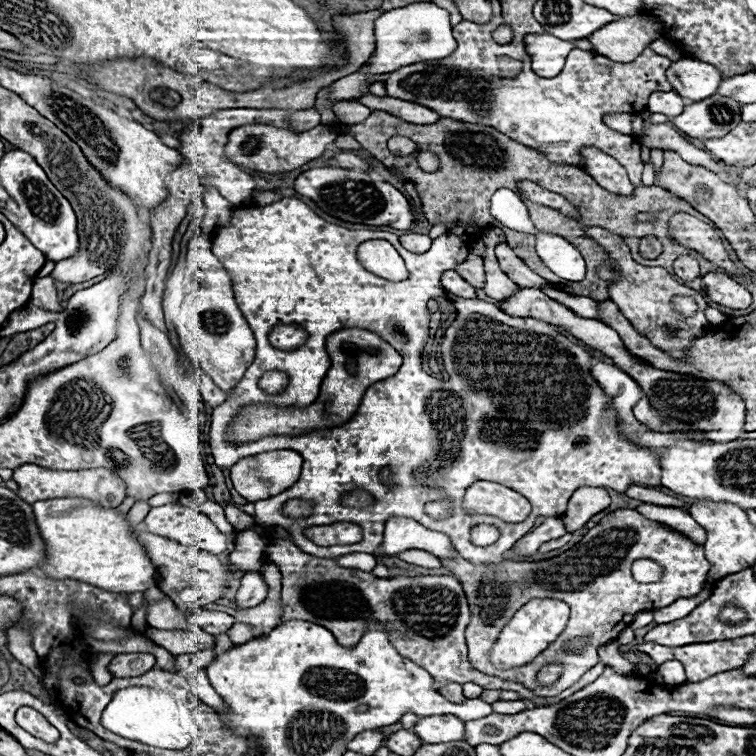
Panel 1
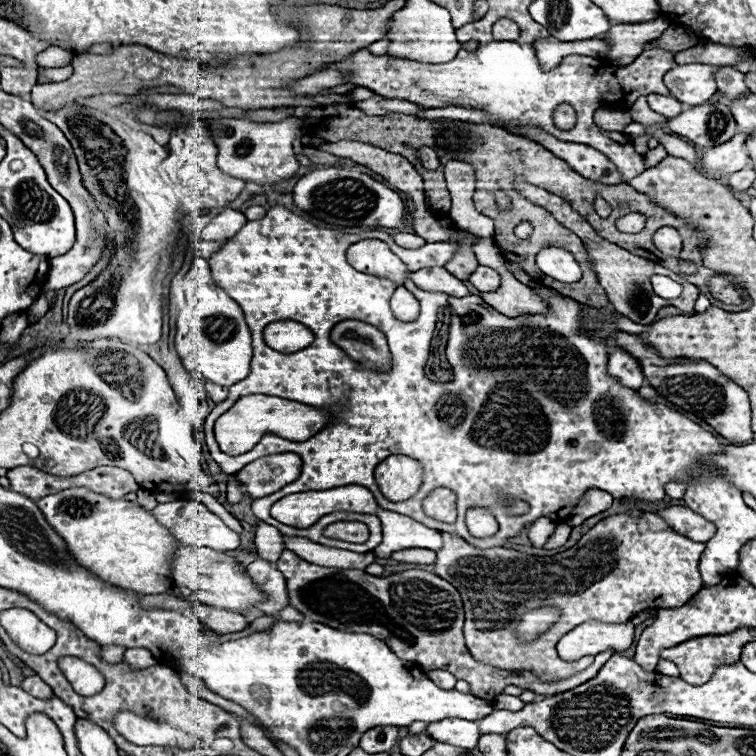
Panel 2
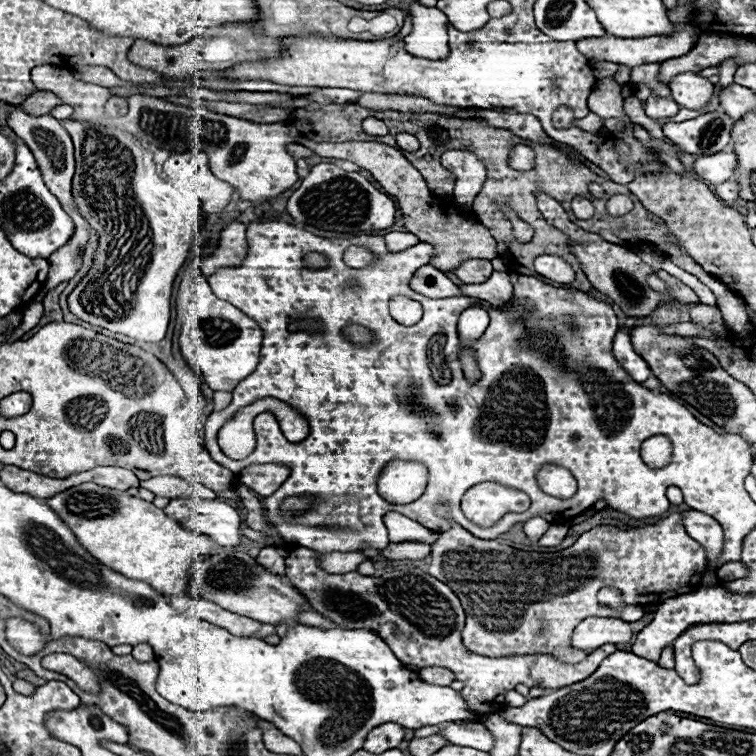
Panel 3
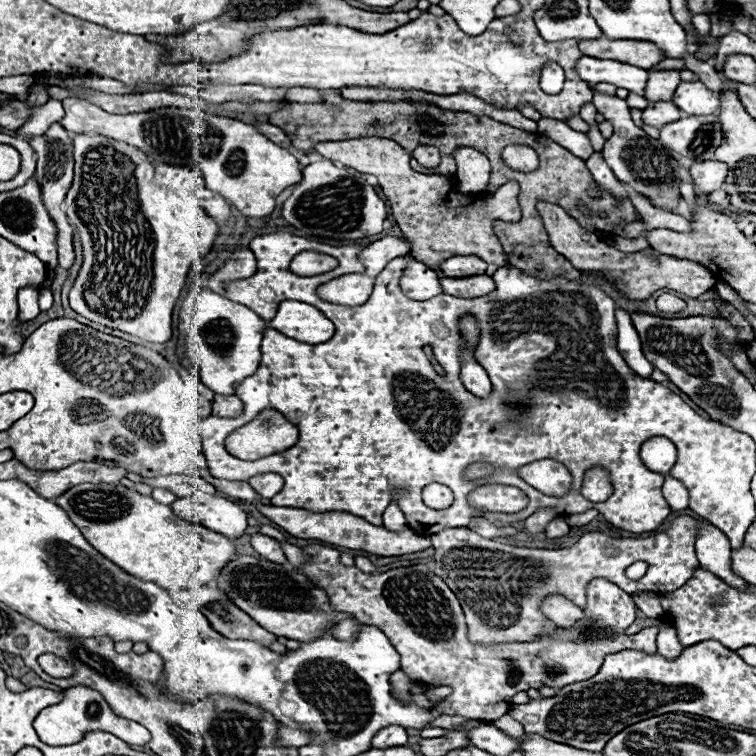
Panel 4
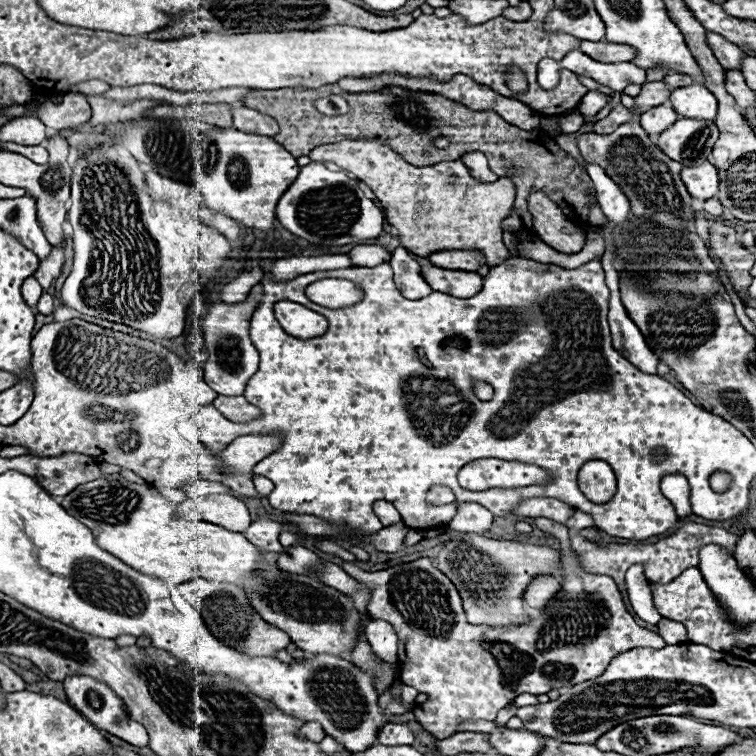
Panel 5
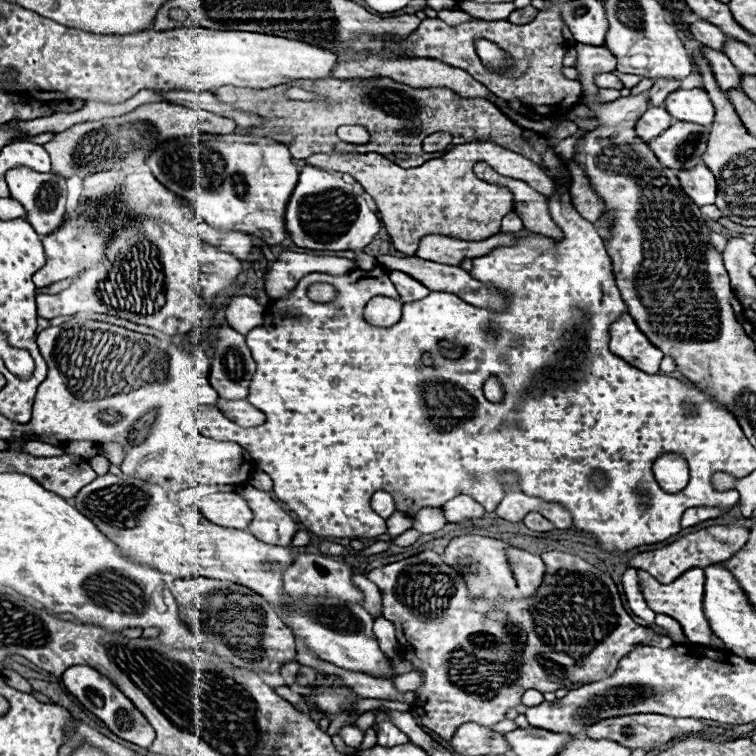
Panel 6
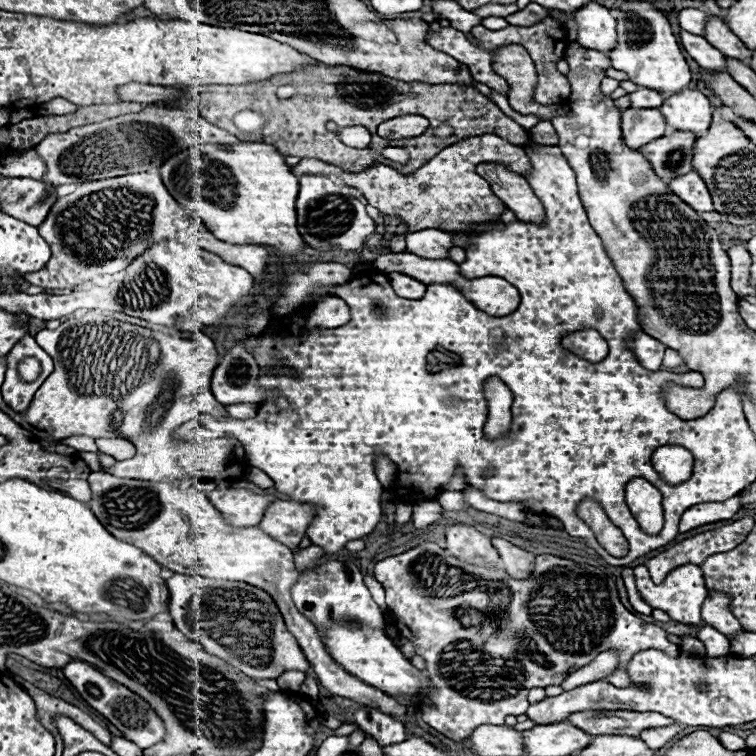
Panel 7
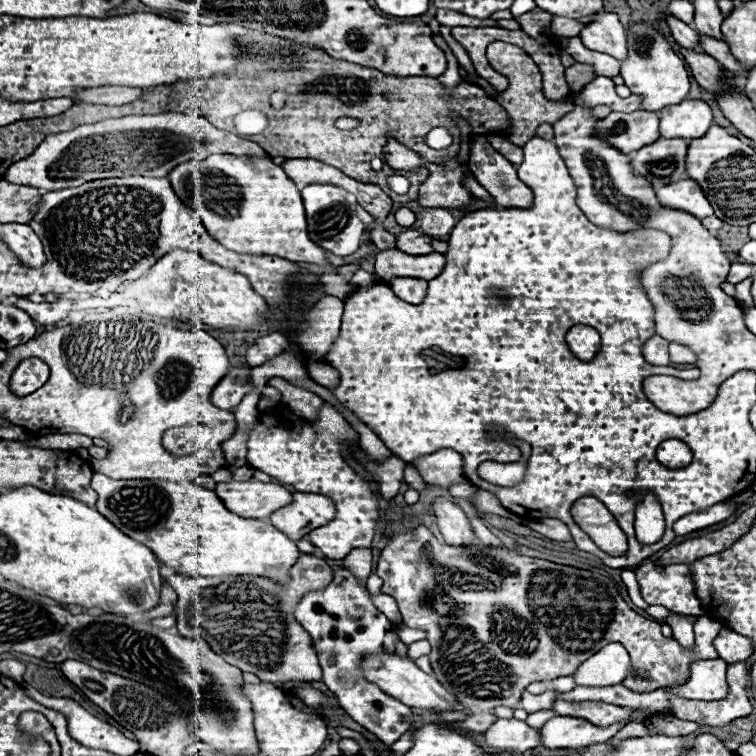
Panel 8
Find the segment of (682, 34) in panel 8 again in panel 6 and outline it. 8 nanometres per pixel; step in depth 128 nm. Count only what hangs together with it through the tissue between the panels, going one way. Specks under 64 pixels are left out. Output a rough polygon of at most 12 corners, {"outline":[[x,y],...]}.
{"outline":[[712,48],[704,56],[722,90],[738,90],[742,74]]}

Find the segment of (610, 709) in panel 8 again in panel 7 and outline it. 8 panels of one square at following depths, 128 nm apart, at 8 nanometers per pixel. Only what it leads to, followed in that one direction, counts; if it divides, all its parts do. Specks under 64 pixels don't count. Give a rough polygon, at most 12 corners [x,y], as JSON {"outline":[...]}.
{"outline":[[574,712],[568,722],[590,736],[640,736],[676,720],[658,712]]}

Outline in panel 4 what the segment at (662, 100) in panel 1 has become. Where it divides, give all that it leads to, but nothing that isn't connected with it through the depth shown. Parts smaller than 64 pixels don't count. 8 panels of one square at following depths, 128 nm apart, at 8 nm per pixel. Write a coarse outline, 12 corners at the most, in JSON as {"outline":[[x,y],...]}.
{"outline":[[648,102],[642,114],[648,126],[670,124],[680,118],[672,102]]}

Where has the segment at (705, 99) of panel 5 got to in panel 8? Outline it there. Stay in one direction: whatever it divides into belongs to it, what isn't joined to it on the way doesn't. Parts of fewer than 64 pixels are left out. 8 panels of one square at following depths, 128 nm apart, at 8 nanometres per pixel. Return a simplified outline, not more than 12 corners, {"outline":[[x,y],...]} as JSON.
{"outline":[[704,100],[658,112],[662,138],[702,138],[712,126]]}

